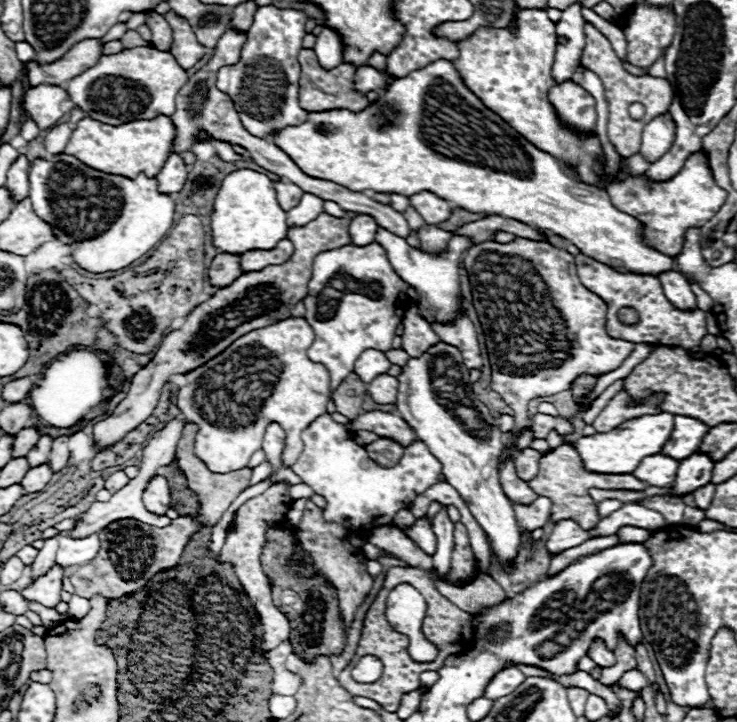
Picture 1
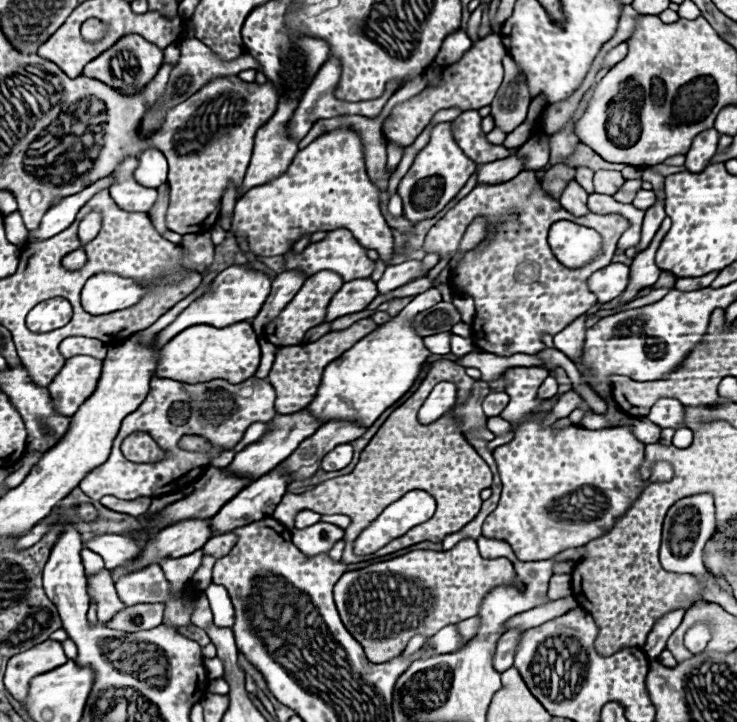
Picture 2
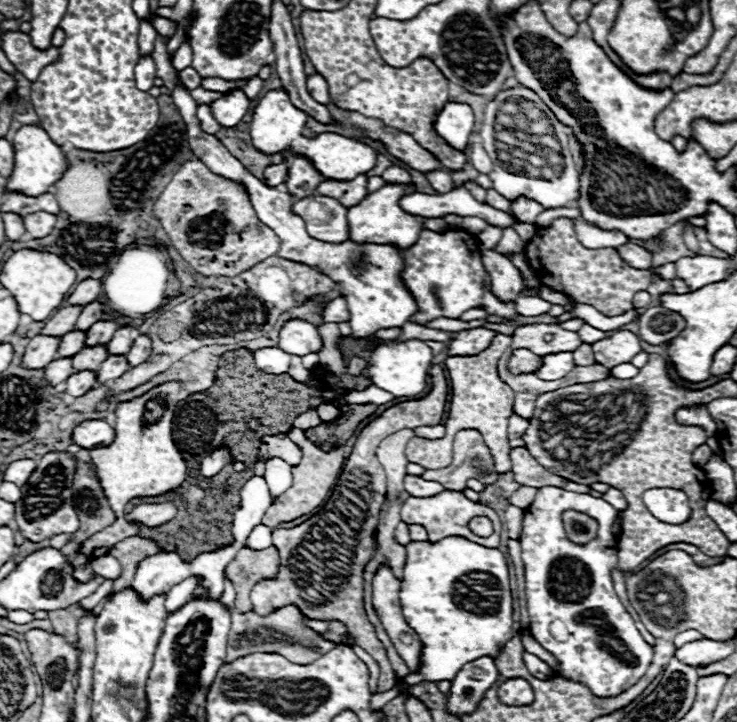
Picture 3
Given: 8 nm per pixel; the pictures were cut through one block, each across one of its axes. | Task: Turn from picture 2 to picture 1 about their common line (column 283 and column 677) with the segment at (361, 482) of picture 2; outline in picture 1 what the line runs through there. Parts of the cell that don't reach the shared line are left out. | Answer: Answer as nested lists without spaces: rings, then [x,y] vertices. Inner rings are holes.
[[[664,494],[664,496],[654,496],[646,504],[652,504],[654,510],[658,510],[666,518],[666,526],[682,524],[682,512],[686,508],[682,498],[674,498],[674,496],[666,496]]]

